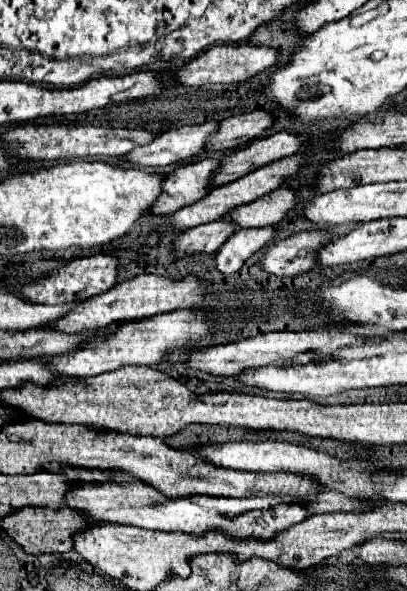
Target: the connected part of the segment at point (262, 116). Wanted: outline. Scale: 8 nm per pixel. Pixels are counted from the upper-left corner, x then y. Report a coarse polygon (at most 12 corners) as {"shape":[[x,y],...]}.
{"shape":[[265,110],[221,120],[207,150],[241,148],[275,118]]}

